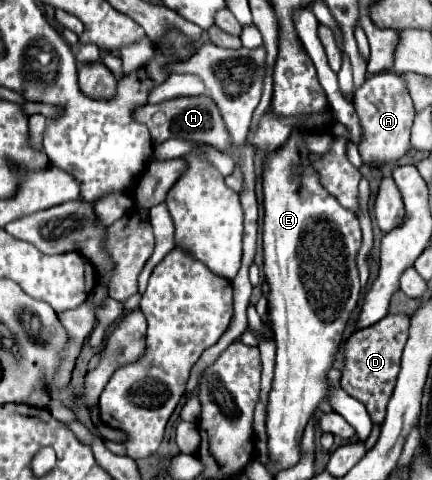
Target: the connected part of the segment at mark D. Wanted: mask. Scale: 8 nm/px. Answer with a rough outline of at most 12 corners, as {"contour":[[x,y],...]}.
{"contour":[[408,315],[356,331],[342,387],[382,425],[408,339]]}

